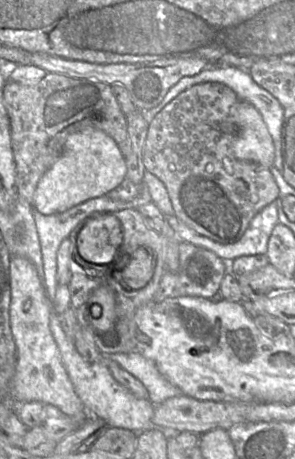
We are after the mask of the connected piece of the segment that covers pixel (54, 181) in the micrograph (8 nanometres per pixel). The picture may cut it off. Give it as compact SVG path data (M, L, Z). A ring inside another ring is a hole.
M98 130L70 134L57 161L37 184L31 205L44 215L60 214L89 199L107 195L126 178L127 166L116 142Z

